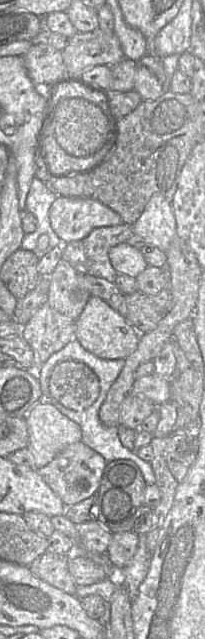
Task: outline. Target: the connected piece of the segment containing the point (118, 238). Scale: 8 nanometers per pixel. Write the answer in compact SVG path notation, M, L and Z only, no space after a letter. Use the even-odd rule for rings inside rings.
M132 225L93 229L85 238L63 244L62 258L68 261L79 274L89 274L115 283L117 271L109 259L109 249L126 242L134 235Z

